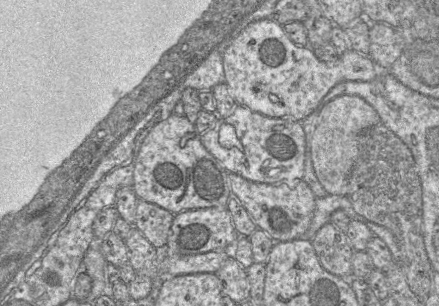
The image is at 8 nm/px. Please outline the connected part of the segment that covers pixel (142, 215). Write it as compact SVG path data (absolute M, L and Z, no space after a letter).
M138 198L134 227L157 249L165 249L174 214Z

